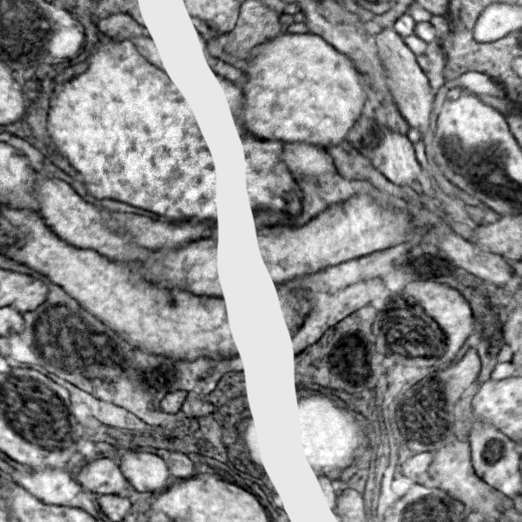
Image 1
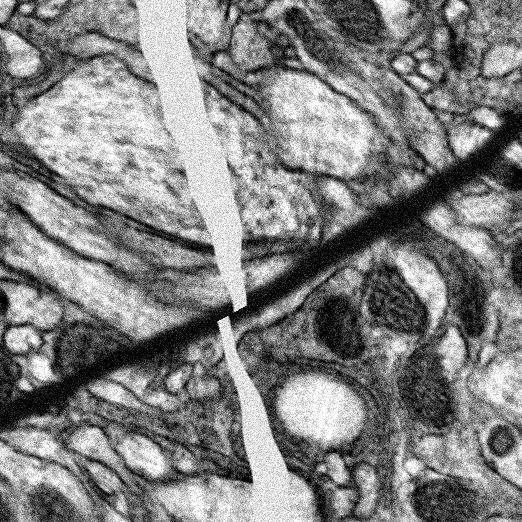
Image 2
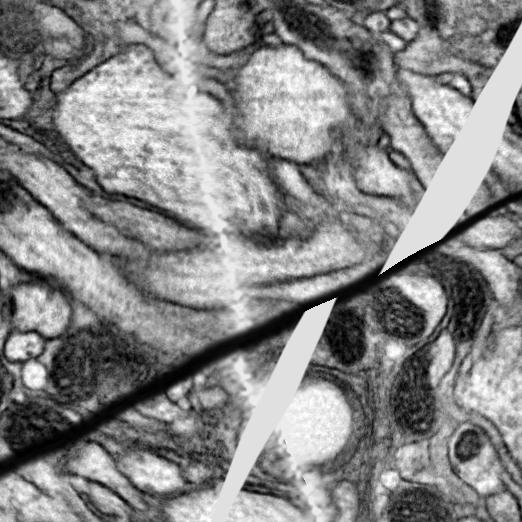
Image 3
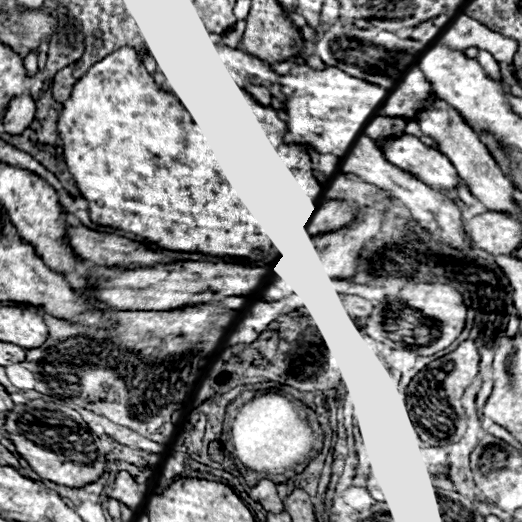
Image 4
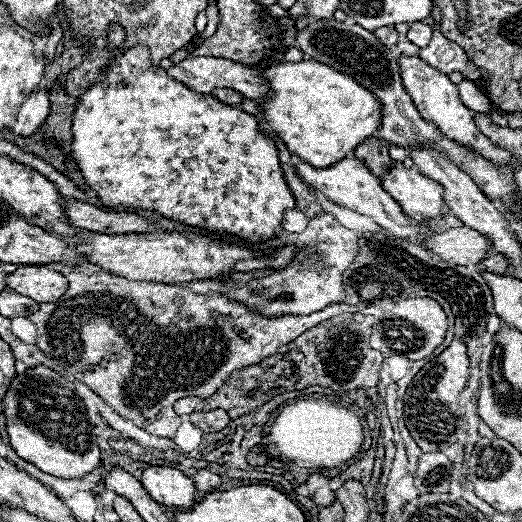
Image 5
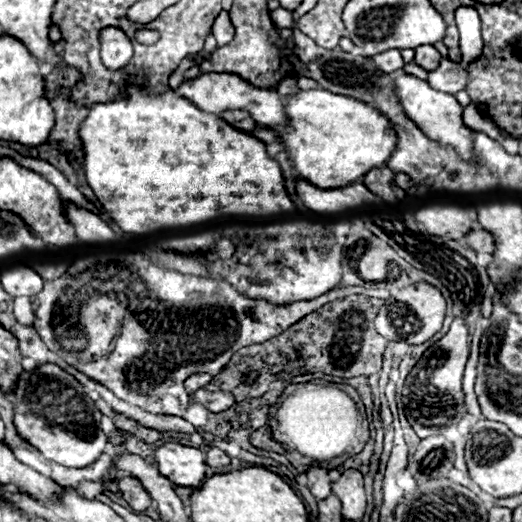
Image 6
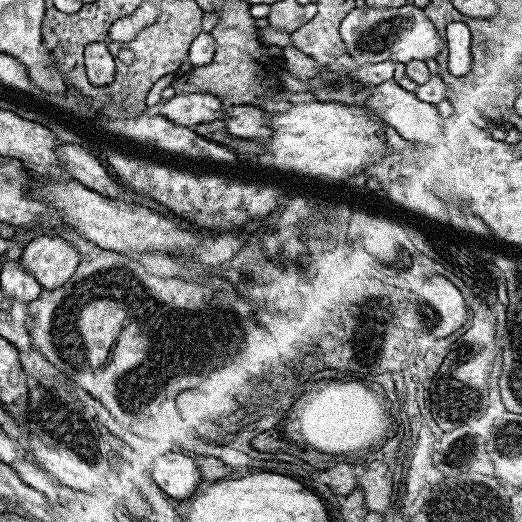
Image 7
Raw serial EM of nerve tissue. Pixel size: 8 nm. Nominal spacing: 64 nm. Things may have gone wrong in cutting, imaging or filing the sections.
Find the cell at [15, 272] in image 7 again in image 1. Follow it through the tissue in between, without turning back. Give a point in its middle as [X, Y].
[1, 322]

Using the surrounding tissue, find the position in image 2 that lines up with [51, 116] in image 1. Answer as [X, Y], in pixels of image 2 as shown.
[15, 126]

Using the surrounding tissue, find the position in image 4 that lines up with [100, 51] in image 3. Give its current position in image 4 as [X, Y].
[97, 49]

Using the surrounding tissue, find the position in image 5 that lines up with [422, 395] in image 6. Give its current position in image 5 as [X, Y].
[427, 409]

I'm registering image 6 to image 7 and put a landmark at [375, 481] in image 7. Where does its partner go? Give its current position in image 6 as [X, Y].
[353, 489]

